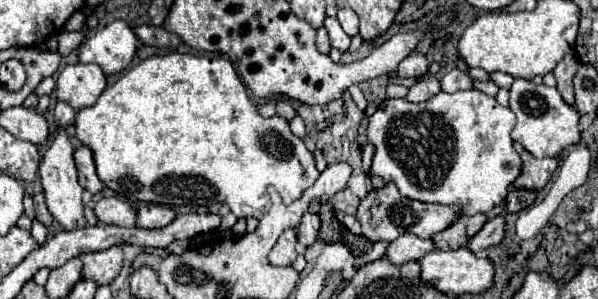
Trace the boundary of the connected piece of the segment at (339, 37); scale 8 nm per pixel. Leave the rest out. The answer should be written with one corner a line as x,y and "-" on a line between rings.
326,17
324,27
326,27
328,35
330,35
330,43
332,43
332,47
336,47
336,49
342,51
342,53
348,51
350,37
344,33
344,29
342,29
340,23
338,23
338,19
336,19
336,17

